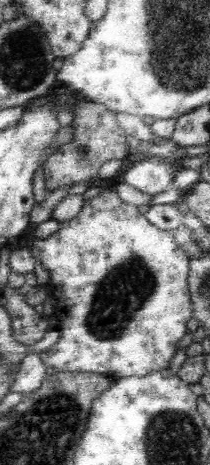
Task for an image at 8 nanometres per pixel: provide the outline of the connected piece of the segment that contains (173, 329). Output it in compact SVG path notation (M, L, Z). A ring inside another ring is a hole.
M102 190L98 196L88 199L82 205L82 210L73 219L61 222L60 228L54 234L42 240L34 240L31 252L34 259L38 259L38 262L42 263L42 267L48 268L50 271L50 280L46 285L47 294L57 300L56 312L53 316L58 321L56 329L60 333L60 337L57 343L46 352L39 354L40 360L46 366L52 366L55 372L96 372L112 380L128 376L147 376L147 373L168 369L170 360L178 351L180 340L187 333L186 325L193 318L187 283L190 275L190 262L184 250L176 243L173 231L162 230L152 225L144 214L138 211L138 206L124 203L115 190Z

